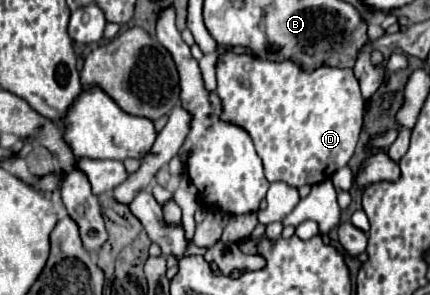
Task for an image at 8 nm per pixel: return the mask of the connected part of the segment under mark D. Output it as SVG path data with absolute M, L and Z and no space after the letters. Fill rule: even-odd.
M224 53L222 57L226 57L226 65L216 71L216 93L222 101L220 119L242 127L252 137L256 153L264 163L266 179L270 183L282 181L290 187L316 185L330 179L336 169L344 167L350 161L358 143L364 115L364 97L360 93L360 85L352 69L322 65L314 71L304 71L298 63L290 59L278 63L234 53Z

